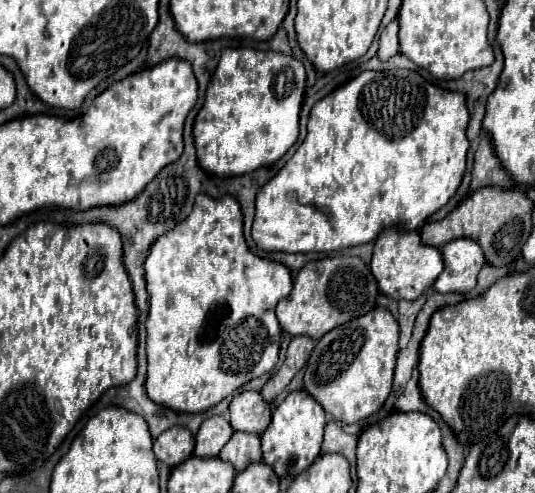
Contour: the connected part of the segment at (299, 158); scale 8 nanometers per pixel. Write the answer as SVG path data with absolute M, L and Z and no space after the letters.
M382 70L382 72L362 72L348 84L336 88L322 100L318 100L310 112L308 120L308 136L306 140L298 146L294 156L284 164L284 168L270 180L266 182L258 196L256 196L256 216L254 216L254 226L252 226L252 238L260 250L266 252L336 252L344 250L350 246L360 246L368 244L378 238L378 234L384 228L390 228L392 224L402 224L408 230L418 230L430 214L446 206L446 202L456 194L464 170L466 170L466 154L468 154L468 138L466 138L466 126L468 126L470 114L466 108L466 98L464 92L450 92L442 90L430 82L424 82L424 78L414 72L414 70Z

